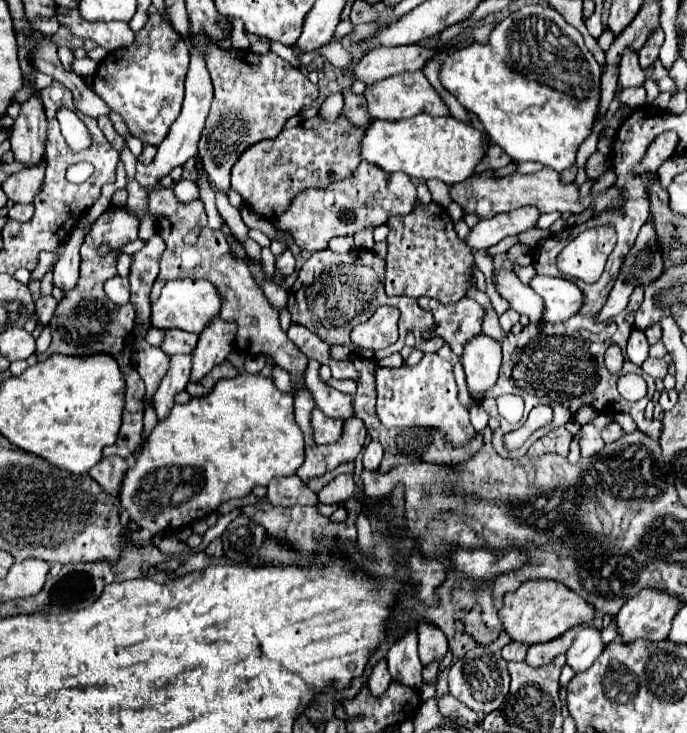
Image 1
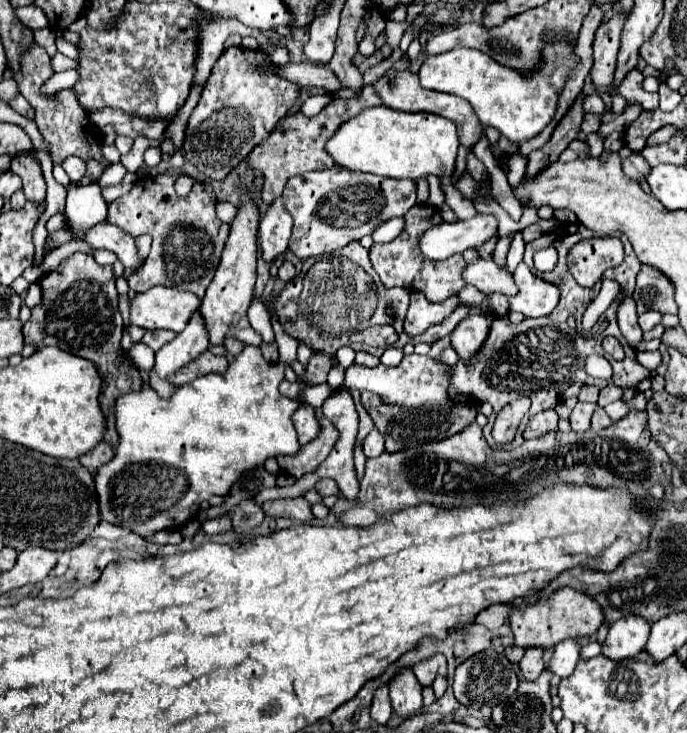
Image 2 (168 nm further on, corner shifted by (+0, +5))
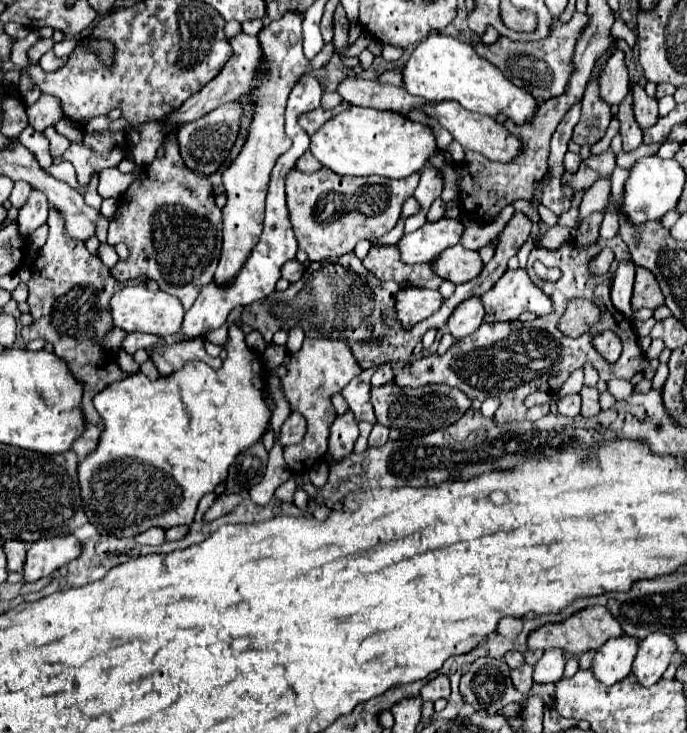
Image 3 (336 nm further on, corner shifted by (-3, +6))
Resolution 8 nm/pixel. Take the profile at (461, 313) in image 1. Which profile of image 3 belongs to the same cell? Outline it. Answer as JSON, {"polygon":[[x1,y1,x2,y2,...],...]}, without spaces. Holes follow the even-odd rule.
{"polygon":[[405,288,395,296,395,318,407,330,417,322,429,318,443,304,443,296,437,290,423,288]]}

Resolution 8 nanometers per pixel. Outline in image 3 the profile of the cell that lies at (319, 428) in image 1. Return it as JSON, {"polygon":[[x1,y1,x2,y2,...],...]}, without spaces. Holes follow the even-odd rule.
{"polygon":[[295,412,283,422,277,442,285,448,289,444,299,444,301,436,305,436,305,420,301,420,301,416,297,416,297,412]]}

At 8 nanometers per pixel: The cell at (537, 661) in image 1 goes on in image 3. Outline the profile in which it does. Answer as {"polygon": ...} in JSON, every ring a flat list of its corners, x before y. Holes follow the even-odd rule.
{"polygon":[[525,664,525,666,517,668,517,670,511,670,511,680,513,680,515,690,519,690,519,692,523,692,523,694,529,692,529,688,533,686,531,672,533,672,533,666,529,666,529,664]]}

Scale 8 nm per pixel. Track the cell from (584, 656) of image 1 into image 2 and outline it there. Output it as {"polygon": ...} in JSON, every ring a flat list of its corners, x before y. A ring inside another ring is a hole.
{"polygon":[[566,639,562,643,558,643,554,647,554,655,548,663,548,669,554,673,554,675,560,675,560,677,568,677,570,673,574,673,576,669,576,663,580,661,580,643,576,639]]}

